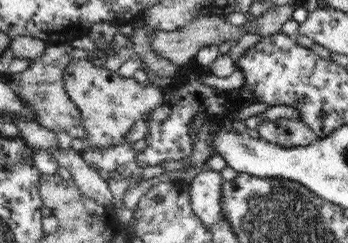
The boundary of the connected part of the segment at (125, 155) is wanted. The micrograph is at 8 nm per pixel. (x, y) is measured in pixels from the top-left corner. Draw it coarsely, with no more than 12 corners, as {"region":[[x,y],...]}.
{"region":[[131,142],[109,148],[84,148],[82,159],[95,171],[111,173],[135,165]]}

